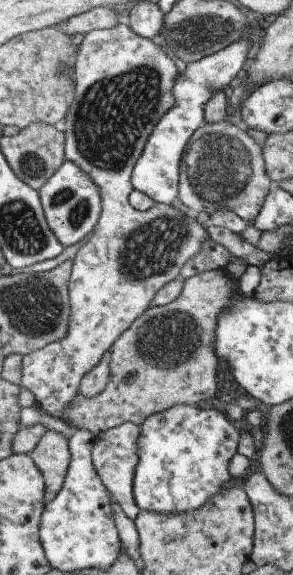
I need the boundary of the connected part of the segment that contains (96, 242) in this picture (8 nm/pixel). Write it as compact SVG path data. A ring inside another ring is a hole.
M117 24L115 27L86 32L80 41L80 44L77 45L75 64L73 64L73 73L71 73L71 78L73 79L73 82L75 82L74 100L71 102L69 108L67 108L64 116L65 122L63 122L65 127L64 155L65 160L75 163L83 173L88 175L90 181L97 186L100 196L100 213L95 226L91 229L91 232L87 237L87 241L75 252L71 261L72 267L68 278L68 301L70 309L67 319L66 333L62 335L60 339L22 356L20 383L18 384L20 388L29 390L34 396L35 405L39 406L39 409L43 409L45 414L53 416L53 418L60 420L64 408L69 404L69 401L78 394L78 384L81 377L97 364L101 355L109 350L113 341L117 340L117 337L131 324L131 322L133 322L133 319L137 318L137 315L140 315L145 310L146 306L150 304L150 300L155 296L157 290L162 286L165 286L165 283L168 283L170 279L177 279L180 266L193 253L196 253L198 248L207 240L205 229L197 224L194 214L189 212L186 213L185 210L183 210L184 206L179 202L177 197L175 197L175 200L171 204L165 203L165 206L163 206L163 214L141 214L141 212L137 212L137 210L128 203L128 194L133 190L132 184L130 183L133 165L137 158L139 158L145 141L147 140L149 133L153 130L155 124L159 122L159 119L166 113L166 111L176 104L176 100L172 95L172 88L173 85L176 84L178 76L179 74L177 73L177 69L175 69L175 65L173 65L173 61L171 61L171 57L168 57L163 51L161 51L151 39L140 37L127 25L121 26L120 24Z

